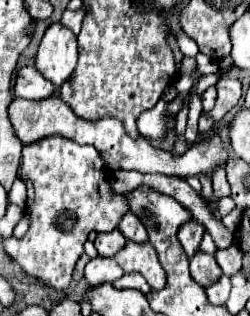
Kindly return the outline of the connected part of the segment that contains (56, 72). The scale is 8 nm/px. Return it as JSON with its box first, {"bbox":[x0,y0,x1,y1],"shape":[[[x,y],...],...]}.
{"bbox":[36,24,76,86],"shape":[[[50,24],[36,54],[36,68],[40,74],[54,86],[60,86],[74,72],[76,60],[76,36],[62,24]]]}

